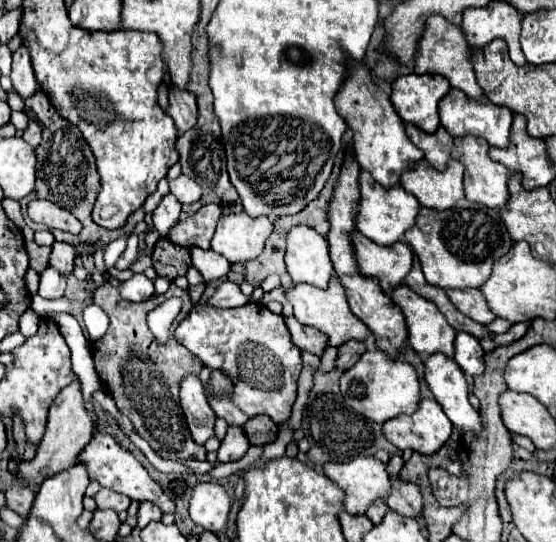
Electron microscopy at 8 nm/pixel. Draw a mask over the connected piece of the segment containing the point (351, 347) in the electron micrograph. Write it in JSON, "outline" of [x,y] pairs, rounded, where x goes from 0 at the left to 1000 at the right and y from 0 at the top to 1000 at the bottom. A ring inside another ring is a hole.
{"outline":[[[626,627],[622,635],[612,638],[612,653],[604,664],[608,683],[626,683],[637,675],[637,668],[658,649],[658,635],[647,627]]]}

